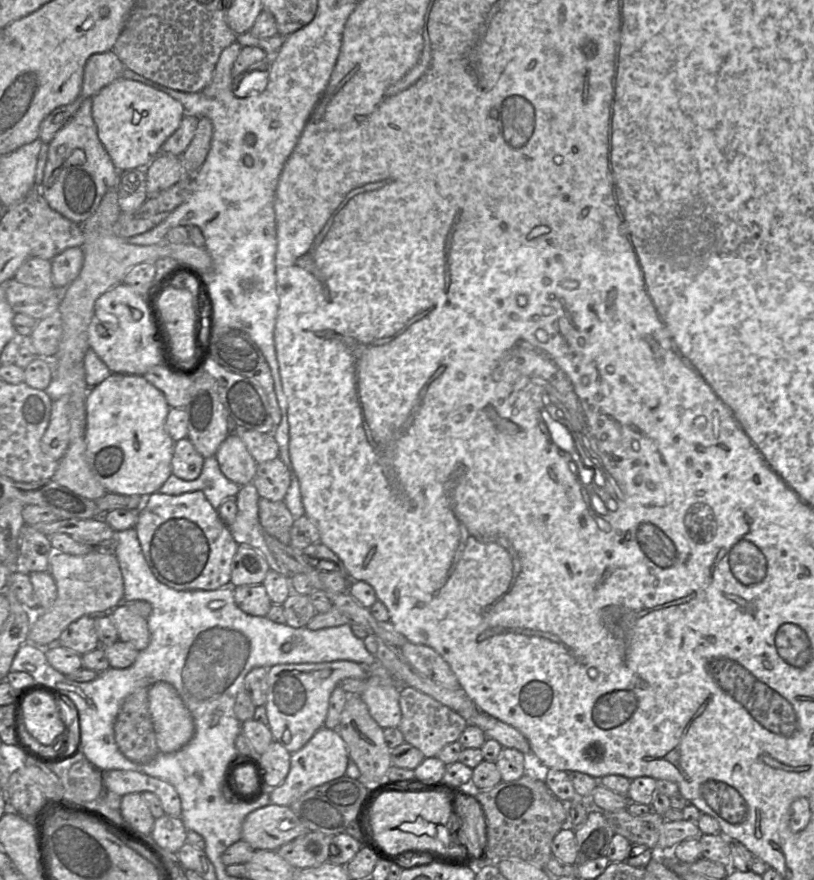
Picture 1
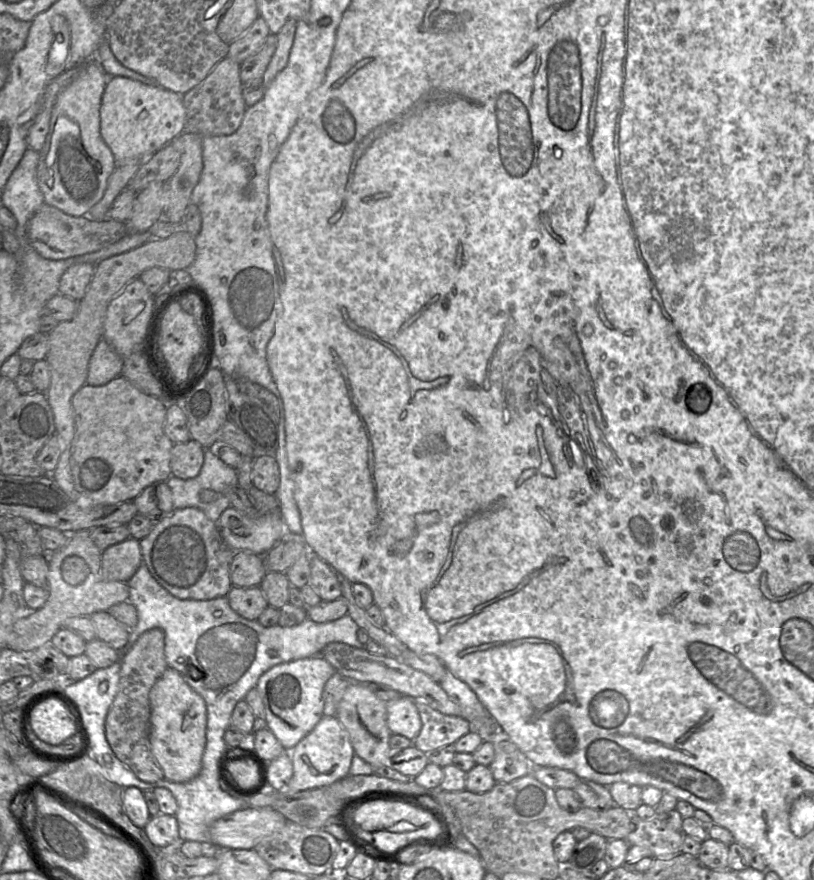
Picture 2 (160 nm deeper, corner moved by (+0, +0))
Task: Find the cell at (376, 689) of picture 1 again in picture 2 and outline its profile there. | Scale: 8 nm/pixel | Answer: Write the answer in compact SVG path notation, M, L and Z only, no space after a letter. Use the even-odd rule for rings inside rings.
M406 695L397 700L386 701L387 725L392 734L399 734L410 740L416 739L422 723L415 700Z

